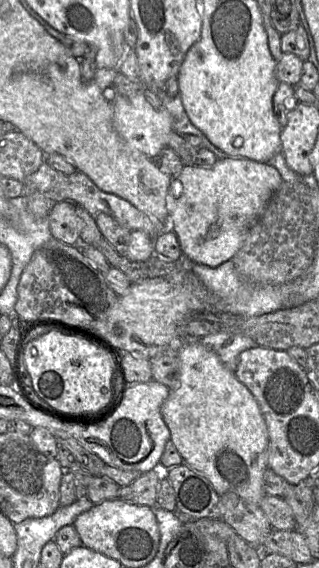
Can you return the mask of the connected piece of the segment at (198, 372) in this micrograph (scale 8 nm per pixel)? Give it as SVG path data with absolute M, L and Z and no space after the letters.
M186 340L179 350L180 377L178 386L171 388L161 406L161 414L169 428L170 440L176 446L183 461L191 469L201 472L221 496L234 492L244 500L260 505L266 495L263 475L268 468L267 450L269 434L264 416L250 390L241 383L210 348L199 340Z

